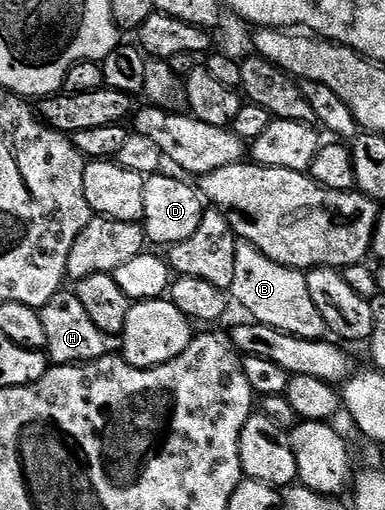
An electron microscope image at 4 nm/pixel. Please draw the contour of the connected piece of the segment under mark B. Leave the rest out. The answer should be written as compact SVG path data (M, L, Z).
M237 243L234 254L234 282L230 296L249 312L251 319L258 324L265 324L279 332L297 336L303 340L318 340L325 335L322 314L318 314L318 306L314 306L314 298L310 298L310 286L305 273L295 268L278 266L278 262L270 262L252 244Z

